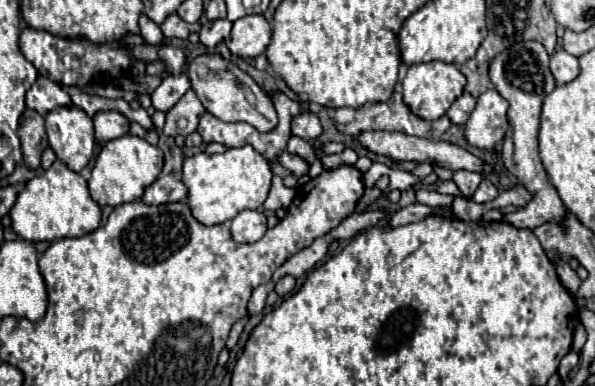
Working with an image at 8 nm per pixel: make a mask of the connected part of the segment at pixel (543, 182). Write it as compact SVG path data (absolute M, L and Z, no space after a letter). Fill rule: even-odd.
M522 42L514 44L510 50L498 54L490 66L490 80L494 82L496 90L502 98L508 100L508 120L510 128L506 130L504 146L502 146L502 162L508 172L512 172L532 194L532 202L512 214L506 214L502 220L516 226L516 228L530 228L548 222L548 220L562 220L564 204L556 192L556 188L548 182L546 170L538 156L538 128L540 128L540 108L542 100L556 88L554 78L548 70L550 56L538 42Z

